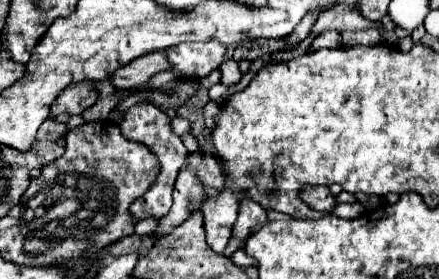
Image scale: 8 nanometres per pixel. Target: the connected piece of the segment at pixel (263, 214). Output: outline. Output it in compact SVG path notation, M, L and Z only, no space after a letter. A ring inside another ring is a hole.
M245 199L245 201L241 203L239 219L237 219L237 223L235 223L235 227L233 227L233 235L231 235L229 245L227 245L227 249L223 251L223 255L227 255L227 257L231 259L231 255L233 255L237 249L243 247L243 243L245 243L245 239L251 235L253 227L257 227L257 225L261 225L261 223L265 223L265 221L267 221L267 211L265 211L263 207L259 207L255 201Z

